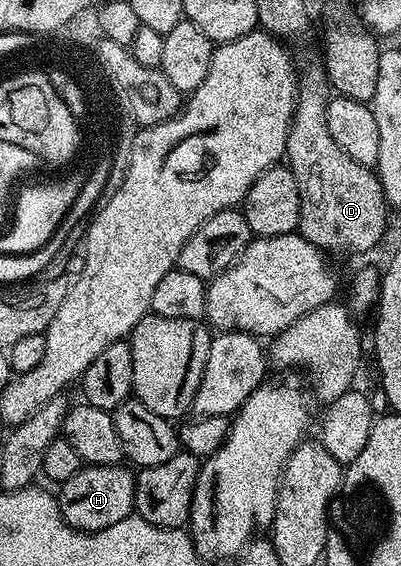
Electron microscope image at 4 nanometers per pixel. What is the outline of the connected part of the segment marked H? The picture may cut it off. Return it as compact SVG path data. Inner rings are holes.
M84 465L69 480L58 487L57 501L64 520L74 530L100 530L117 524L117 520L132 517L135 508L135 474L127 471L126 465L89 466Z

